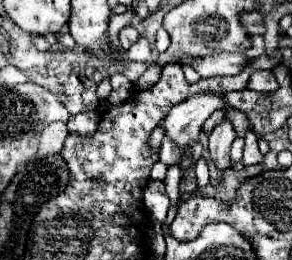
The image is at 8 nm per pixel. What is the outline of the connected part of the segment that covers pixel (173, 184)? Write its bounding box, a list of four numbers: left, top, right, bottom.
[163,166,181,227]

